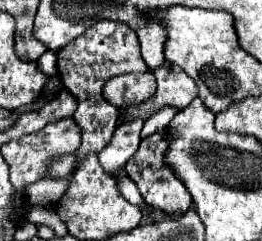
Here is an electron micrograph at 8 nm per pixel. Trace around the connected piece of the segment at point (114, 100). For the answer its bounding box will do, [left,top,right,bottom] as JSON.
[104,70,156,108]

